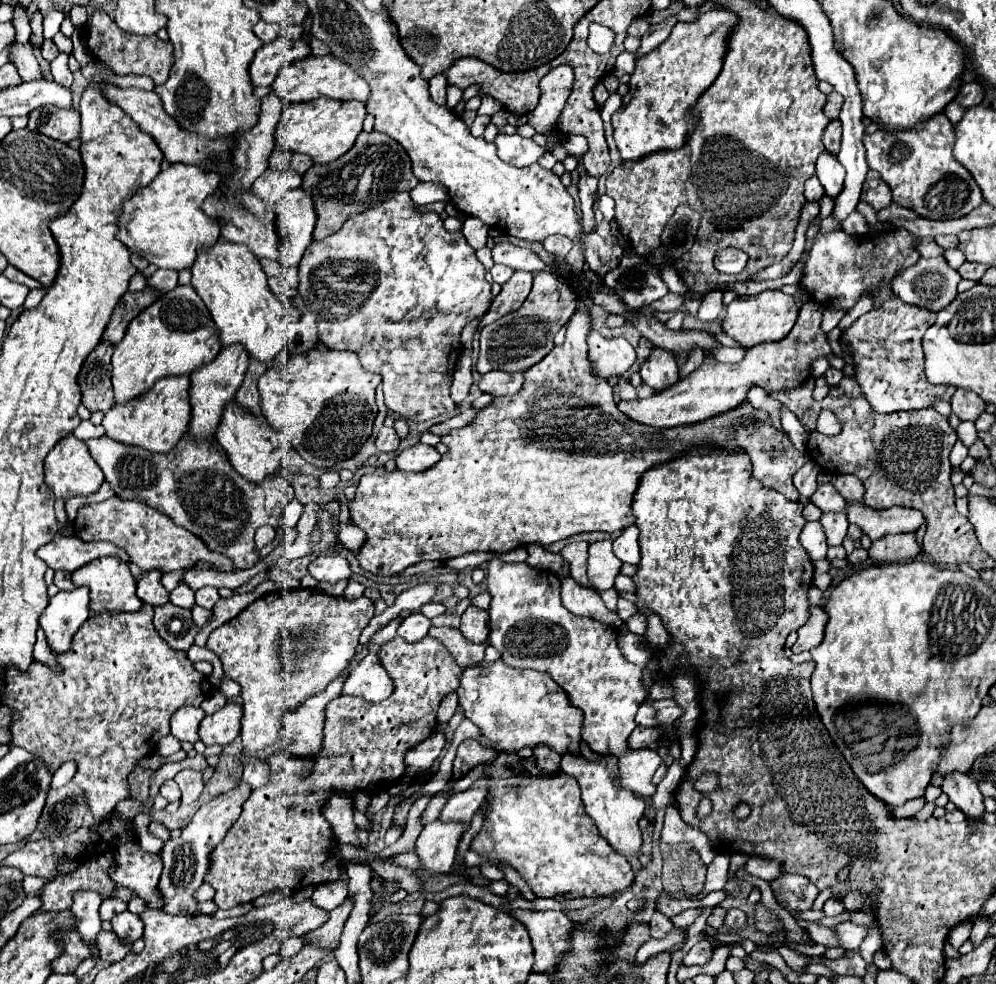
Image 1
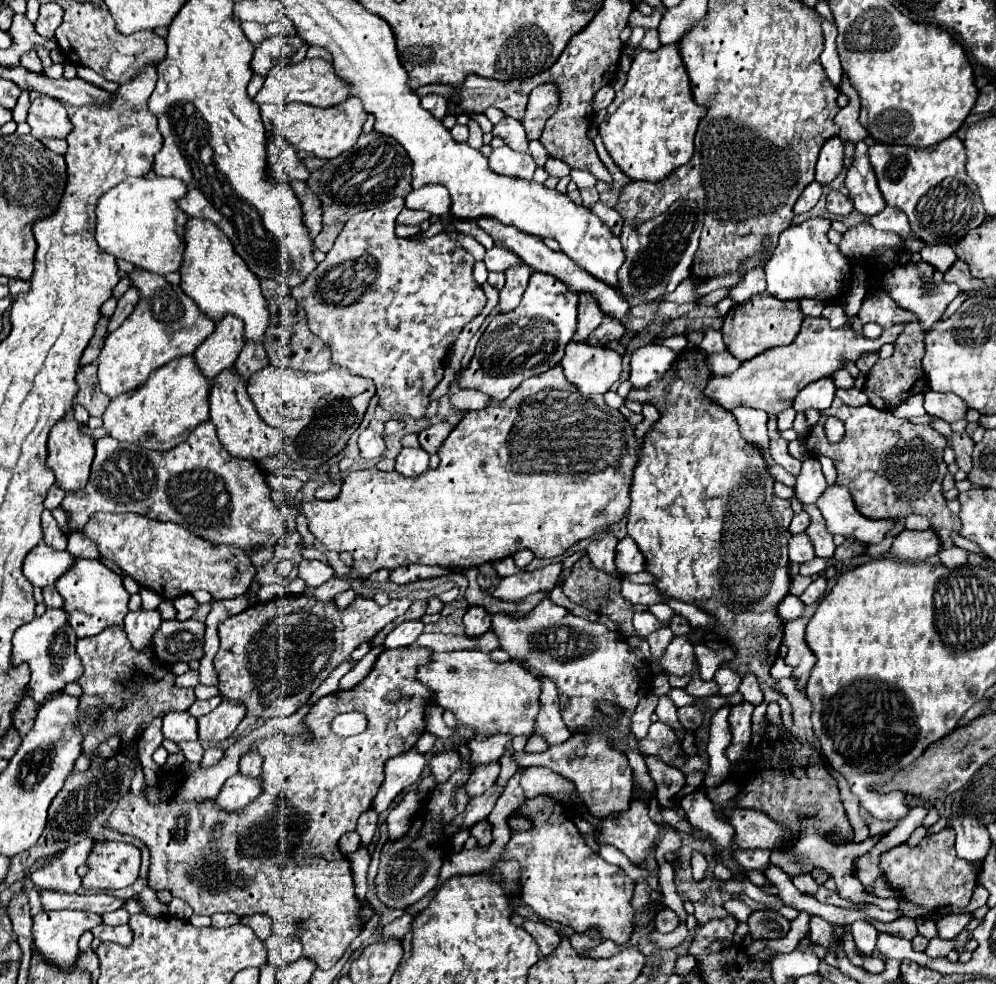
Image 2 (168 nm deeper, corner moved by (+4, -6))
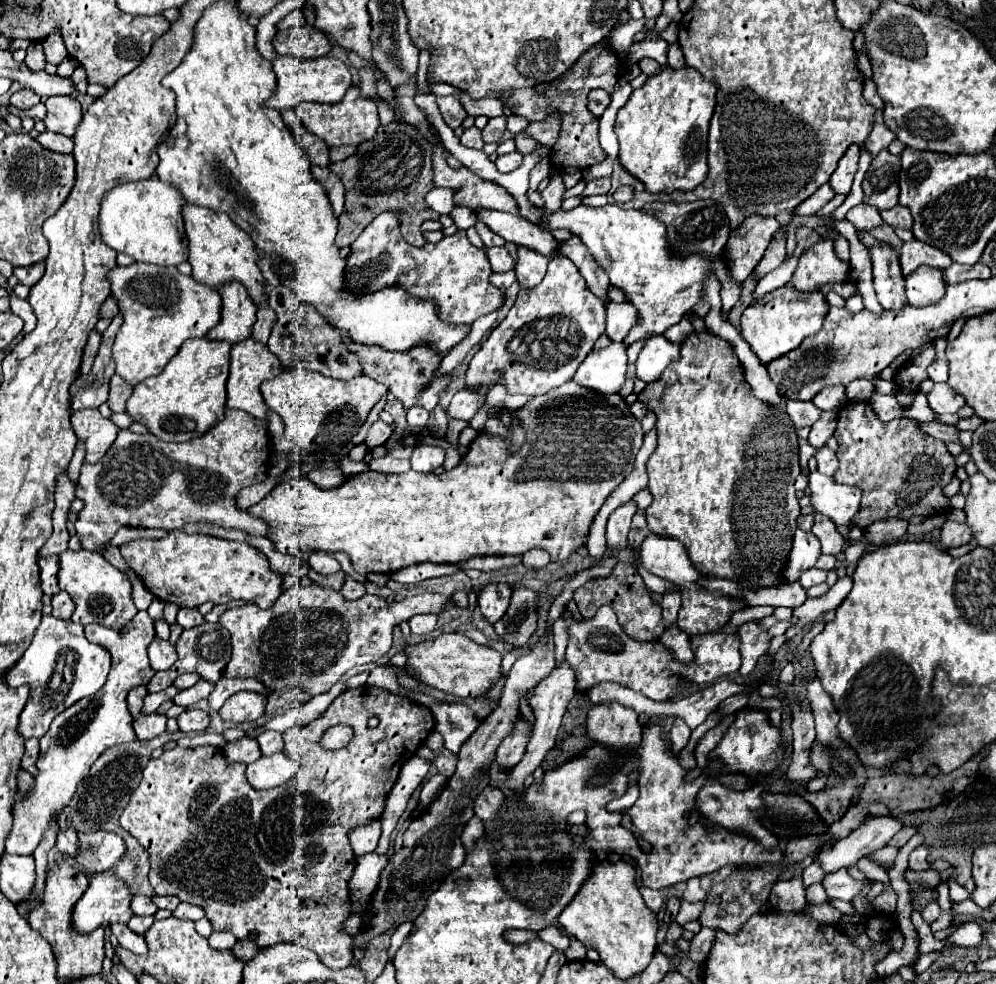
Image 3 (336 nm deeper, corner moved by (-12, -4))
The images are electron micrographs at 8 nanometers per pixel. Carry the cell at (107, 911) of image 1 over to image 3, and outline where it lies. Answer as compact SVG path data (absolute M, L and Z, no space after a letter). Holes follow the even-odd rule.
M132 916L130 922L128 922L128 928L134 930L136 934L144 934L150 928L152 922L154 922L152 916Z

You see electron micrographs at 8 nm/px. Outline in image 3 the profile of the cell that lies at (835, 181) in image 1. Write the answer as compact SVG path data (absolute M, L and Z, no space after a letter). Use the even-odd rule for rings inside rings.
M858 204L858 206L854 206L846 214L846 220L850 220L856 226L856 230L870 230L870 228L876 228L876 226L882 224L880 212L876 208L872 208L870 204Z

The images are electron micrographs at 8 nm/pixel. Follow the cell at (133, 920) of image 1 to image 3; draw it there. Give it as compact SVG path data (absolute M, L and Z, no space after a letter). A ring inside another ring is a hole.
M112 924L112 934L116 936L118 944L128 948L130 952L136 952L136 954L146 954L148 948L146 948L146 942L144 942L144 936L132 932L126 924Z

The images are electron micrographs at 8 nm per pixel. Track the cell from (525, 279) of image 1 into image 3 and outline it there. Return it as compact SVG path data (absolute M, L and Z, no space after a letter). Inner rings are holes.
M518 248L518 262L516 262L516 278L520 288L534 288L546 274L550 258L532 252L530 248Z

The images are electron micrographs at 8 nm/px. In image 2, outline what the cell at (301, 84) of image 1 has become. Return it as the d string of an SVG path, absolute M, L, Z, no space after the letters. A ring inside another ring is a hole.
M302 60L298 64L282 64L274 66L268 76L264 78L262 90L256 94L258 104L290 104L290 102L302 102L310 106L320 106L320 108L330 108L348 98L348 84L340 82L340 76L334 74L334 66L326 60Z

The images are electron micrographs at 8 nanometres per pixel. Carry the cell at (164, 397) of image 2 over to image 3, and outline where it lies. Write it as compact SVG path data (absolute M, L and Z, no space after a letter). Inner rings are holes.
M192 338L166 364L162 374L140 382L126 404L126 414L144 424L150 434L164 442L186 442L202 436L224 420L226 378L230 366L230 344L210 338Z

